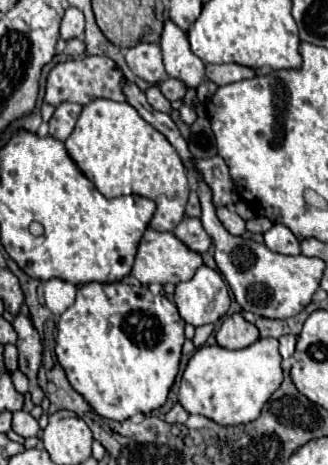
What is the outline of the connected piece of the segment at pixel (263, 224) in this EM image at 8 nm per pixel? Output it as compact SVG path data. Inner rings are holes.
M253 217L247 221L247 231L249 233L265 233L273 223L267 217Z

